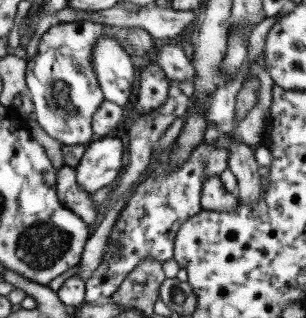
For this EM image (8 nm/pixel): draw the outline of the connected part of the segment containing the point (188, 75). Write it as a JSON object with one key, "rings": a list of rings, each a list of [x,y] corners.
{"rings":[[[165,43],[158,47],[156,64],[163,70],[165,77],[170,80],[188,80],[194,77],[194,70],[188,63],[188,59],[180,46]]]}

